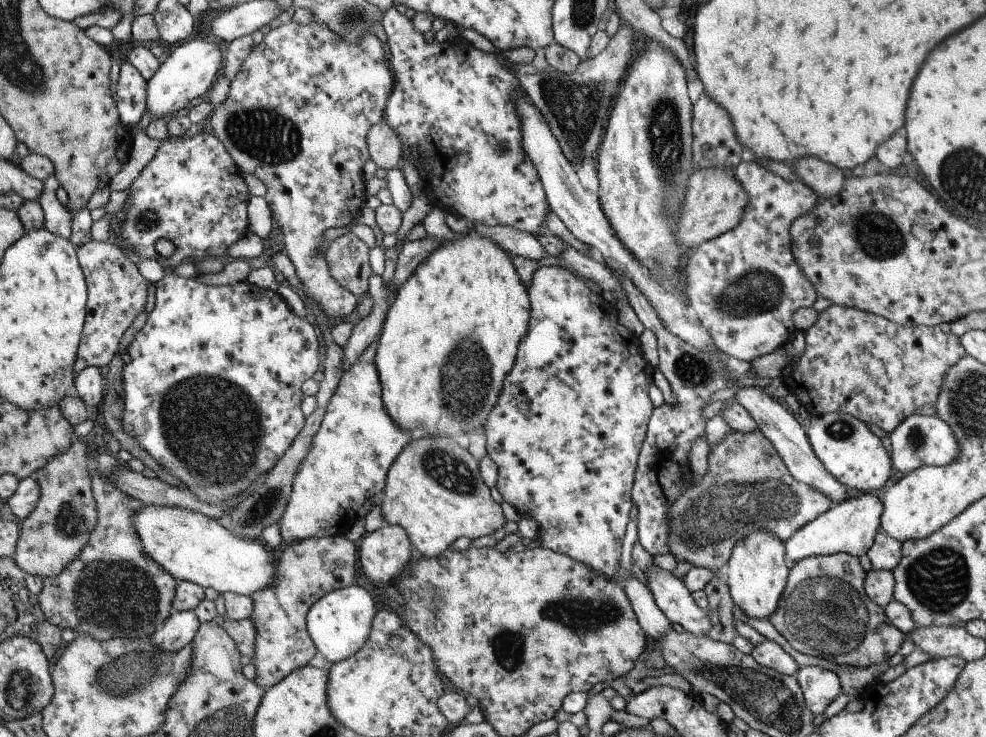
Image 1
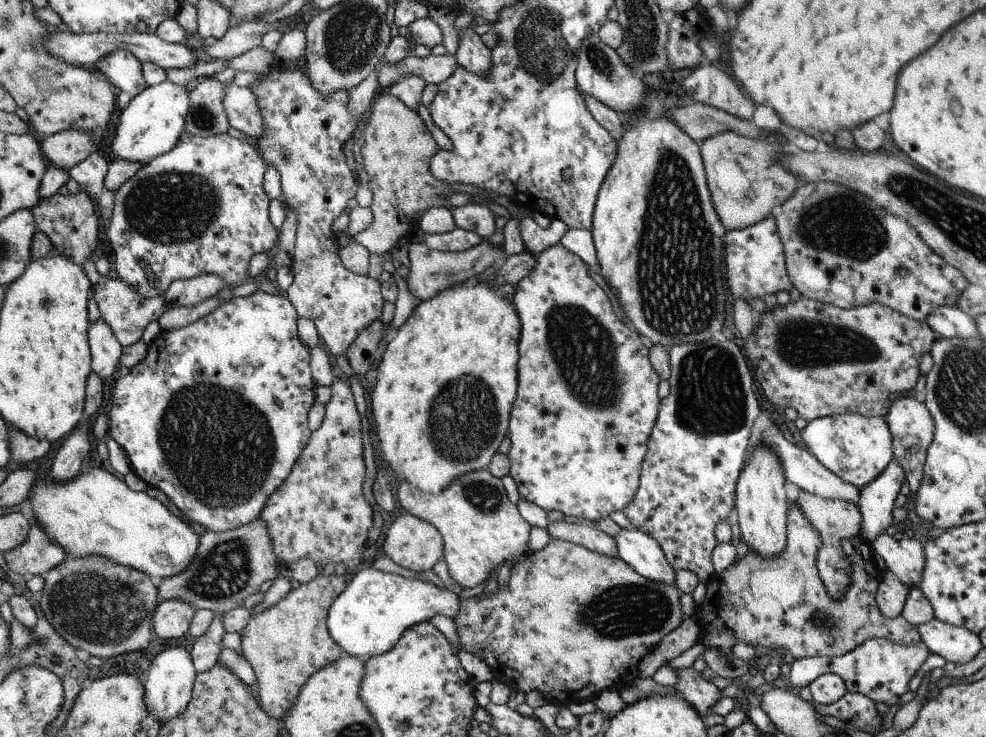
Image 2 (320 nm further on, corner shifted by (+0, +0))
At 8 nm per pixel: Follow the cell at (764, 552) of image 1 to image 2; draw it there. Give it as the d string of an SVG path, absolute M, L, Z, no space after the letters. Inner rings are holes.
M758 445L745 462L735 484L735 520L741 530L741 538L746 540L750 551L756 551L764 558L772 558L783 553L787 543L787 514L790 501L786 497L785 470L779 456L766 445Z

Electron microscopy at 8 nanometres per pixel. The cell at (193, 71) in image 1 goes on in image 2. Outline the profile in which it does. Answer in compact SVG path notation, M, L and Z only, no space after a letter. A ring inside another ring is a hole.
M168 80L156 86L147 86L133 98L132 104L118 118L114 140L110 146L114 156L120 161L141 163L143 166L153 158L168 153L177 145L185 130L188 111L189 93L186 87Z

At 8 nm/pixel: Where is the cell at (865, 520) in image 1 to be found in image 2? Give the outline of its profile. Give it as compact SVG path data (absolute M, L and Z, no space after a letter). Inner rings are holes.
M894 458L890 464L870 484L861 488L859 504L862 515L861 534L868 542L892 525L894 500L898 498L900 486L906 475L902 465Z

